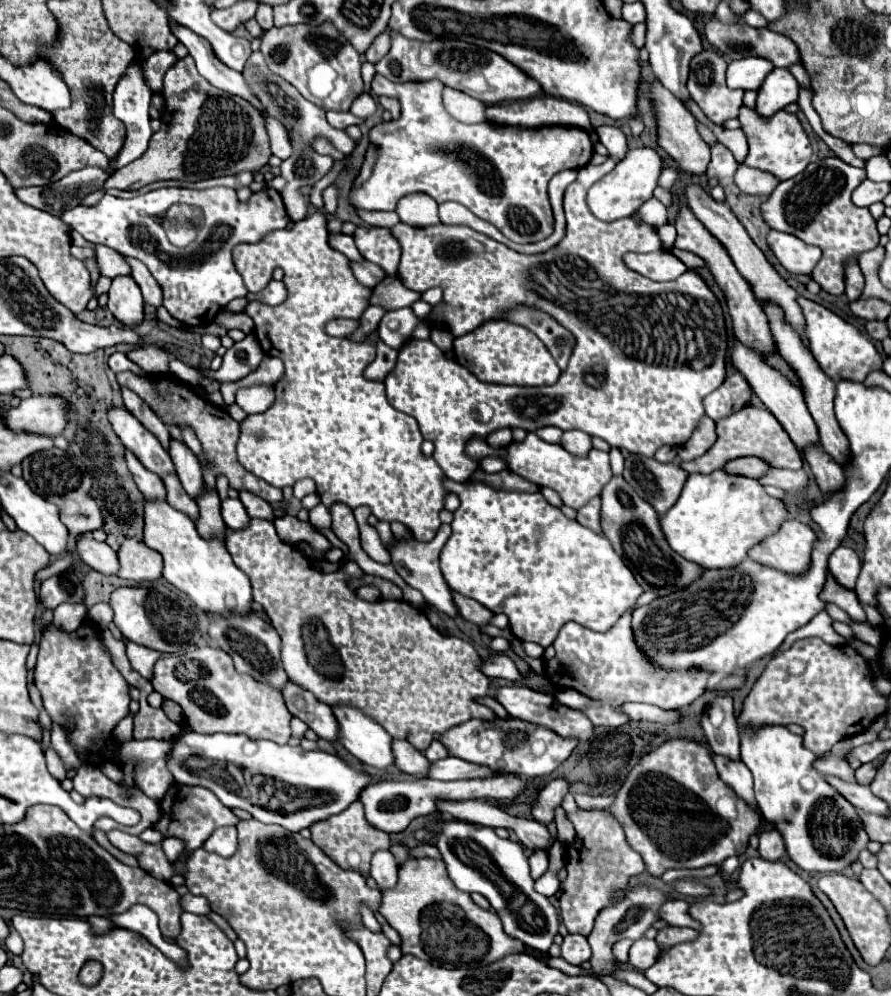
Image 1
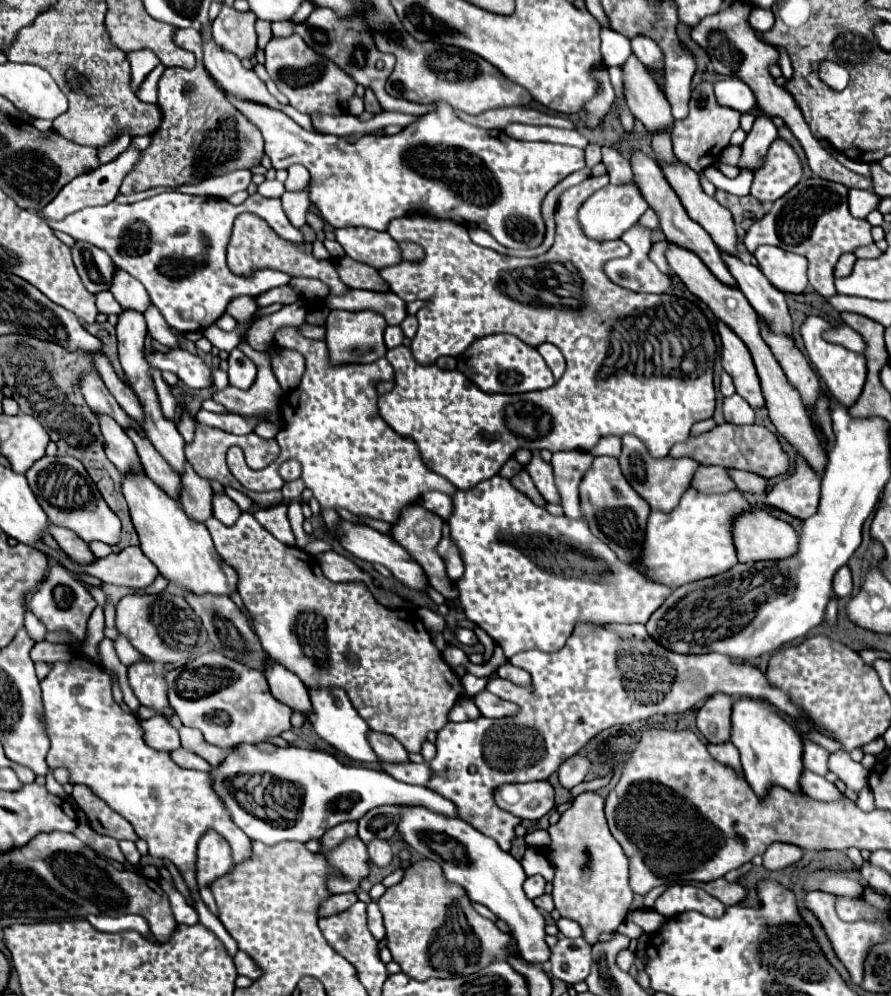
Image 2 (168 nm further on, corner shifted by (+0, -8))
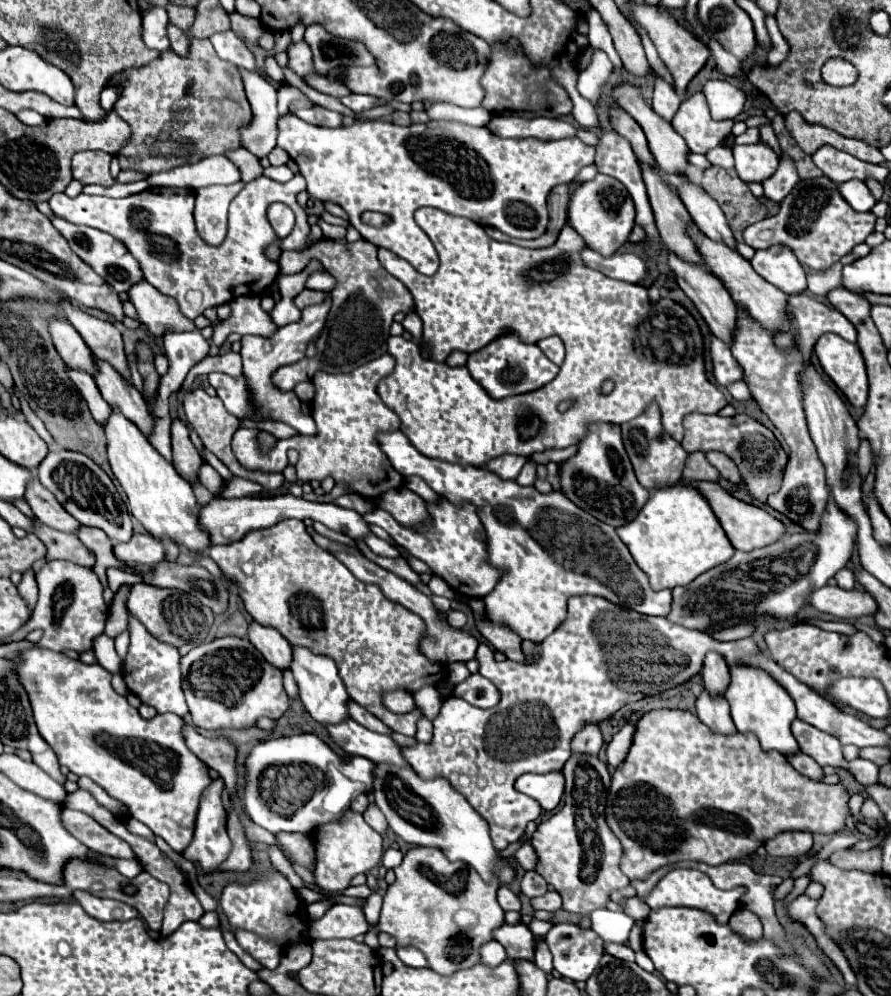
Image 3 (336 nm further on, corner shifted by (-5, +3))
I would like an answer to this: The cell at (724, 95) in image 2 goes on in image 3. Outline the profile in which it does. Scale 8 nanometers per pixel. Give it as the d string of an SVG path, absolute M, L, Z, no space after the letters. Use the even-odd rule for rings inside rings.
M728 80L706 82L702 94L706 96L710 116L714 120L734 120L746 102L746 94Z

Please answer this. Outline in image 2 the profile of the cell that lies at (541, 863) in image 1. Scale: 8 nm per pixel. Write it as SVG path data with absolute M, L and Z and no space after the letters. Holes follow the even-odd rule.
M541 875L527 877L523 889L525 889L525 893L527 893L529 899L535 899L535 897L539 897L541 893L545 893L545 879L543 879Z

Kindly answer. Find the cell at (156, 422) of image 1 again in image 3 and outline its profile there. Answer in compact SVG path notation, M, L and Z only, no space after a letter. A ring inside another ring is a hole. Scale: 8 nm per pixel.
M70 300L66 304L60 304L60 308L64 310L66 320L78 330L82 340L94 352L94 356L110 362L126 380L130 380L130 372L126 366L126 354L124 354L124 346L122 346L122 336L118 332L118 328L112 322L104 322L104 320L98 320L86 312L82 312Z

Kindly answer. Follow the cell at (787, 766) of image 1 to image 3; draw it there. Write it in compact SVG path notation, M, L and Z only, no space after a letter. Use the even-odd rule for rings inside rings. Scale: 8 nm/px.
M750 664L730 666L730 686L726 688L726 700L730 704L732 720L738 732L754 732L764 750L778 750L782 754L798 752L798 742L790 732L790 724L796 718L796 706L786 688L782 688L766 670Z

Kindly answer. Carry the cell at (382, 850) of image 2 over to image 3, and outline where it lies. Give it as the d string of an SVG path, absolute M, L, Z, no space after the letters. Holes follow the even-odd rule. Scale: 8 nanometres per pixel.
M368 804L366 812L364 812L364 820L366 820L376 832L380 832L380 834L384 834L384 832L388 830L386 818L382 816L382 812L380 812L380 808L378 808L376 804Z

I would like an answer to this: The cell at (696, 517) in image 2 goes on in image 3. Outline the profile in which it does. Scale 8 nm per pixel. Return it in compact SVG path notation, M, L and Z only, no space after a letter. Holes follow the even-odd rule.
M684 484L654 490L638 516L630 524L616 528L616 534L628 546L638 568L646 572L650 586L656 592L686 586L702 572L730 560L734 554L734 548L708 502L698 490Z

